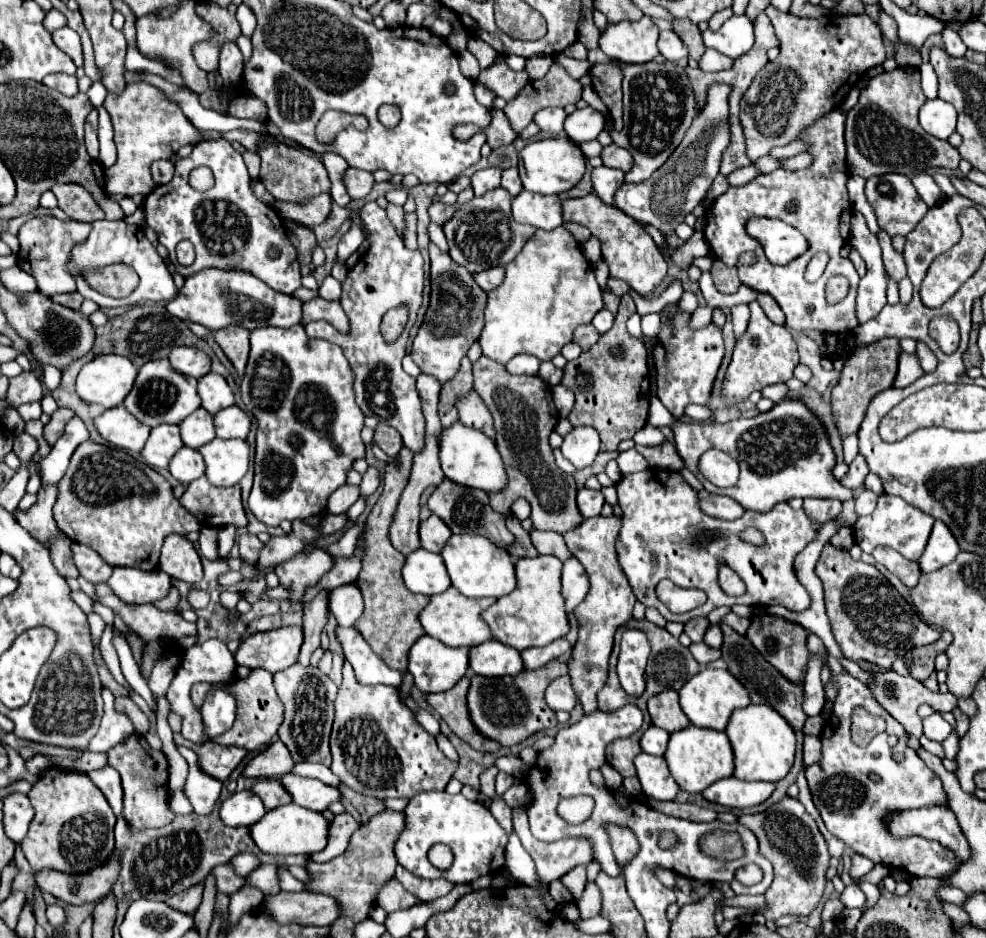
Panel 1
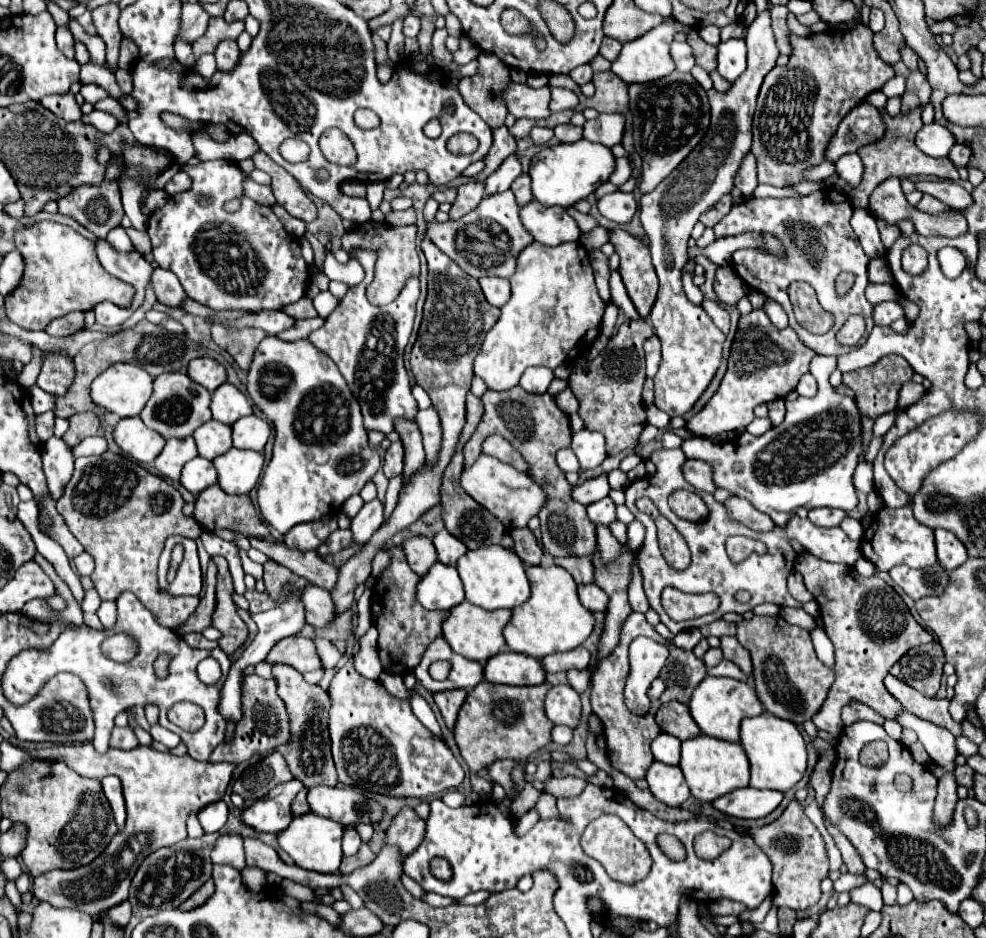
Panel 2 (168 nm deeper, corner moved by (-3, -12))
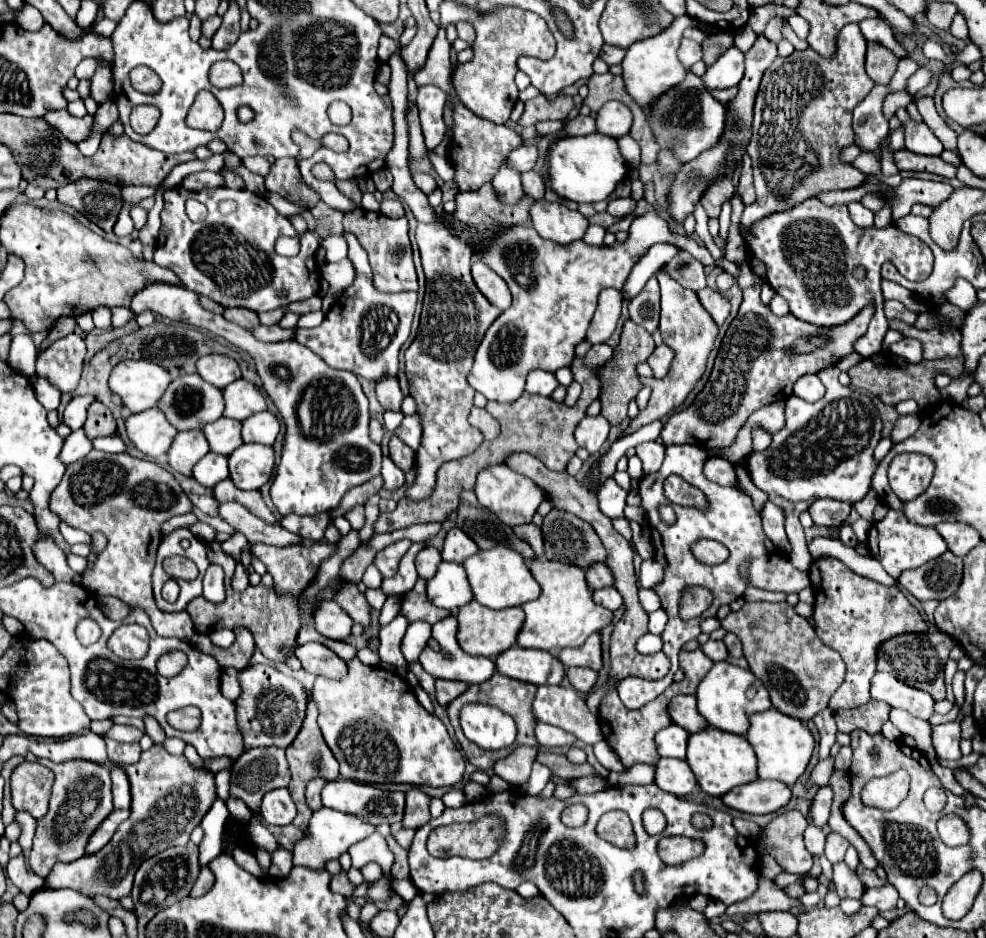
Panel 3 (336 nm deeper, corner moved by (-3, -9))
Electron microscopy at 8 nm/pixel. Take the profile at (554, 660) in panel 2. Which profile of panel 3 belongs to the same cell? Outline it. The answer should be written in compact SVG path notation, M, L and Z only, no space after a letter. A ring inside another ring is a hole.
M595 632L591 634L583 646L579 648L563 648L557 658L569 666L587 666L591 670L601 670L603 668L603 652L601 652L601 634Z

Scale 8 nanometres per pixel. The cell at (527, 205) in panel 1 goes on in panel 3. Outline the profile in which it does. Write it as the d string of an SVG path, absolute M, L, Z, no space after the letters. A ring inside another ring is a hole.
M537 200L533 204L531 222L541 238L553 240L557 244L581 240L589 228L589 220L581 212L573 212L563 204L547 200Z

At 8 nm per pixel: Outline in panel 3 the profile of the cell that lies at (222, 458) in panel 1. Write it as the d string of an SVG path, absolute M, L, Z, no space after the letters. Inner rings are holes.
M243 444L229 456L231 480L241 490L259 490L273 476L273 466L273 448L263 444Z

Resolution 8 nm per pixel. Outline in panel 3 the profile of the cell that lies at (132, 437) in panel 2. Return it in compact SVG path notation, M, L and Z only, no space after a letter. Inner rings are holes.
M151 408L147 412L131 414L127 420L127 434L133 444L151 458L161 458L167 454L177 430L163 418L159 408Z

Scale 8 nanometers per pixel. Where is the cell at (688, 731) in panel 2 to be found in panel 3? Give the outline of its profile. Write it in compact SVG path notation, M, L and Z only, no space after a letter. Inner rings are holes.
M675 696L669 704L669 716L673 722L683 726L689 734L701 732L703 728L707 728L707 720L697 710L695 696Z

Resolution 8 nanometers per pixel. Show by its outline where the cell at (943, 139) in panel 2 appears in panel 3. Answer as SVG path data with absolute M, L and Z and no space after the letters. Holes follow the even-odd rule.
M906 108L897 110L896 116L903 124L905 148L909 152L915 152L921 156L939 156L943 152L943 144L937 140L937 136L931 132L931 128L925 122L915 122Z

